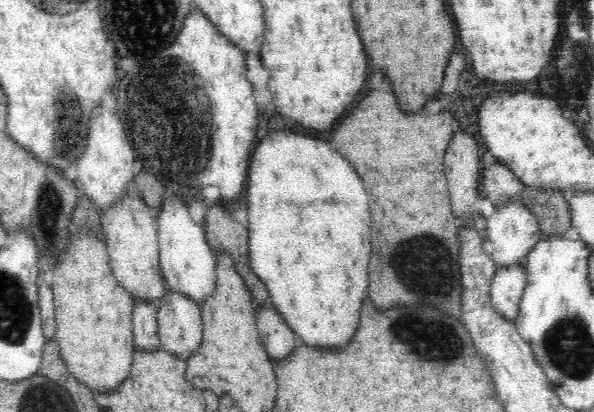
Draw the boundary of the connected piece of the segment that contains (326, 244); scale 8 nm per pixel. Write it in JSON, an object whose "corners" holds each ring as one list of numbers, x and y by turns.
{"corners":[[272,132,268,134,258,148,254,150,250,170,247,172,248,198,247,218,249,220,249,263,254,274,268,289,270,306,292,328,292,332,304,342,312,342,312,346,344,346,348,338,352,338,352,330,356,330,356,322,360,322,360,298,369,292,369,262,370,262,370,214,368,214,368,194,362,188,360,176,356,176,354,168,336,152,332,152,324,140,310,138,306,134,296,132]]}

